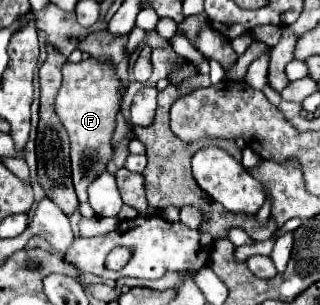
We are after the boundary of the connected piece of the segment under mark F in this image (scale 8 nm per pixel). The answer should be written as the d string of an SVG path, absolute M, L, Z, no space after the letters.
M87 58L77 64L63 64L63 84L55 96L55 114L59 116L61 124L65 126L69 140L71 140L71 170L73 170L73 184L77 190L79 202L87 202L87 188L89 184L101 176L101 172L107 168L109 160L113 158L113 132L115 132L115 116L121 112L121 80L117 76L117 68L111 60L101 58Z

